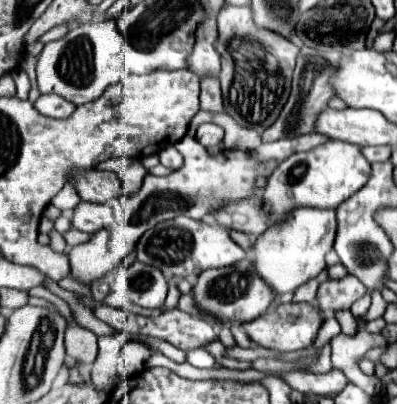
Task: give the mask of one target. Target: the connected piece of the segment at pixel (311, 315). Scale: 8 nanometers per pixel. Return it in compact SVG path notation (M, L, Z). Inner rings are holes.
M294 302L294 304L288 306L288 310L272 308L262 318L252 320L250 324L244 324L246 334L250 336L252 342L256 342L262 348L276 350L276 352L294 352L294 350L308 348L312 344L314 336L318 334L320 326L322 326L320 312L314 306L306 304L306 302Z

